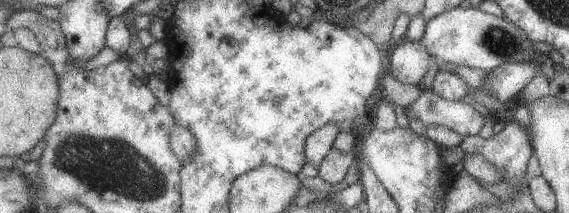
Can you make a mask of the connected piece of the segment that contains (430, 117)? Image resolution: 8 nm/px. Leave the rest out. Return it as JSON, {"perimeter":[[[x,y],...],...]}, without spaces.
{"perimeter":[[[427,90],[405,110],[408,116],[421,120],[426,127],[433,124],[447,126],[447,128],[457,131],[462,137],[479,134],[485,124],[485,116],[480,114],[468,101],[450,101]]]}

